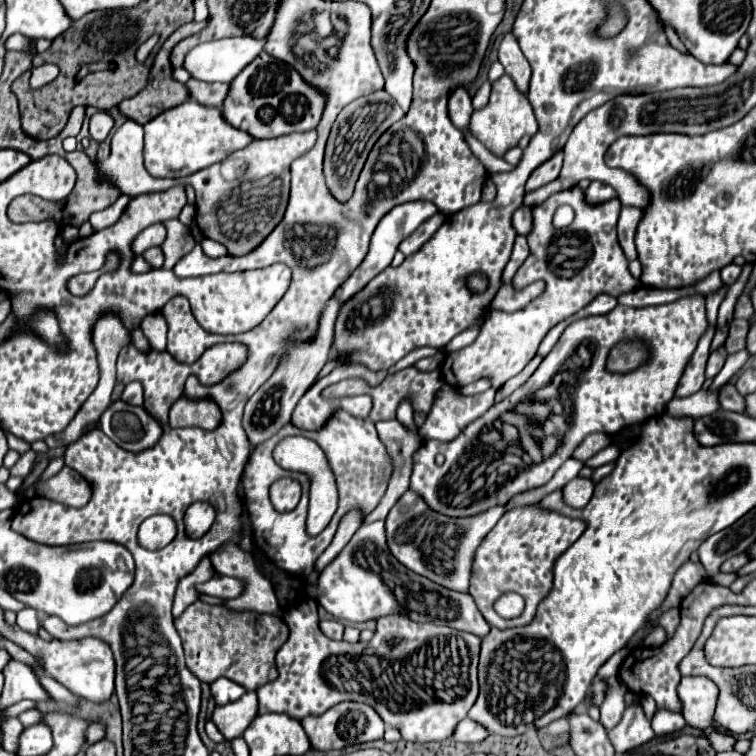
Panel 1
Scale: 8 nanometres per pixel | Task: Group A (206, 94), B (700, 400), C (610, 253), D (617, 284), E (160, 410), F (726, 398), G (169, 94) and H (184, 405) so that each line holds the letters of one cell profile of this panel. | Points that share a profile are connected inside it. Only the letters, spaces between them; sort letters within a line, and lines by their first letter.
A
B
C D
E
F
G
H

